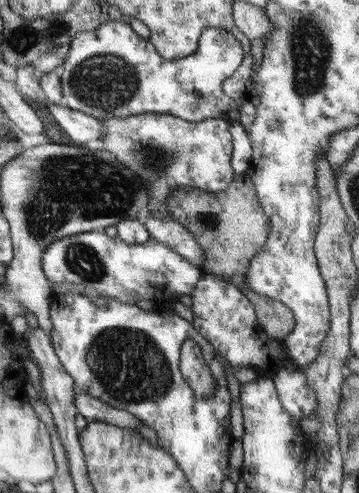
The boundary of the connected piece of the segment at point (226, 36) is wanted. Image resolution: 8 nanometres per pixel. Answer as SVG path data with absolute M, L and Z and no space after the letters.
M122 18L115 21L110 20L105 22L103 25L98 26L97 29L91 31L83 31L82 33L77 33L73 40L70 42L70 50L66 56L66 62L61 67L62 75L62 92L66 108L71 110L83 112L92 116L93 118L99 120L109 120L110 118L127 118L128 116L135 116L137 114L145 113L159 113L159 114L172 114L177 115L179 118L187 119L189 122L201 122L206 121L210 118L223 118L223 120L235 120L241 116L241 106L237 105L235 101L231 98L228 98L225 94L225 91L222 89L223 82L226 82L228 79L233 77L241 63L245 59L245 50L242 48L242 43L239 42L239 39L235 38L228 30L225 29L214 29L214 30L205 30L201 37L198 40L197 51L185 58L181 58L179 61L167 61L163 58L162 55L158 53L158 49L154 46L149 39L143 39L139 37L131 25L129 25Z

